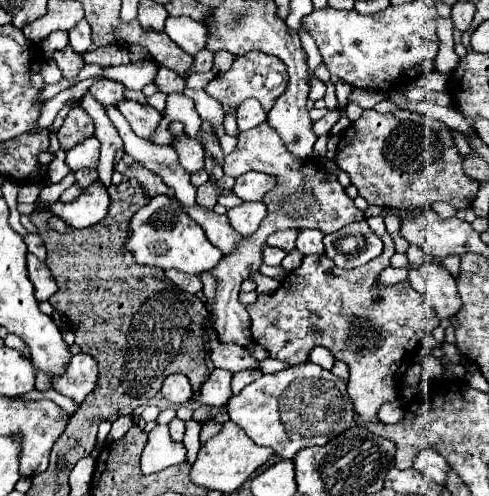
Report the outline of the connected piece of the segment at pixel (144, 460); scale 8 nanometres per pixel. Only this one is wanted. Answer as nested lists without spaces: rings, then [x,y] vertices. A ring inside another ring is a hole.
[[[155,426],[149,434],[147,446],[141,454],[141,472],[143,475],[161,472],[173,464],[187,462],[187,450],[181,442],[173,442],[169,438],[167,426]]]

